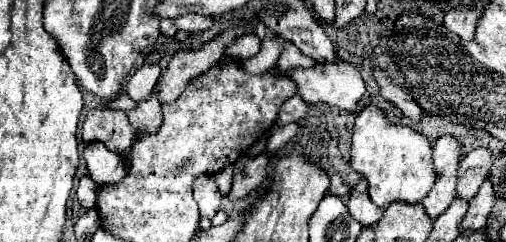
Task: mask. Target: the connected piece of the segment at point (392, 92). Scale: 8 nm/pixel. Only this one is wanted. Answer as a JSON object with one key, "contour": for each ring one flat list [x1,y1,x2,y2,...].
{"contour":[[373,69,373,77,375,77,375,81,377,81,379,89,381,89,381,97,383,99,387,99,395,107,399,107,405,117,409,117,413,121,419,121,419,117,421,117,423,111,417,105,417,101,403,87,399,87,397,83,391,83,389,75,383,69]]}

